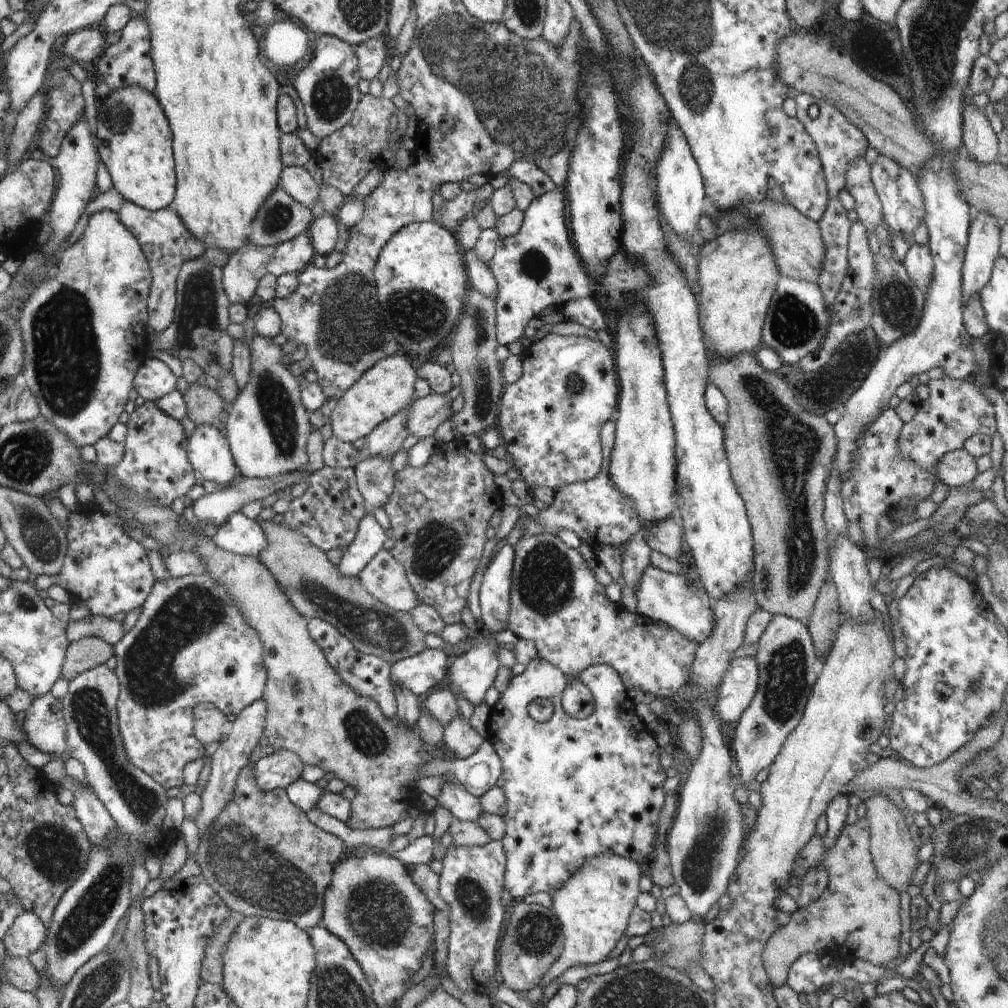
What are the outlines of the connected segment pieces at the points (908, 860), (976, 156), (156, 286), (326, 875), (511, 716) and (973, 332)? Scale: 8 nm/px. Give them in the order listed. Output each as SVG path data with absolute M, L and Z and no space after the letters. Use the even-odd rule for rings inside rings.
M874 793L864 803L867 808L866 820L871 834L869 851L877 875L898 892L906 890L911 884L914 871L920 865L916 858L918 851L908 832L909 826L904 823L904 816L900 813L900 809L884 794Z
M968 94L963 103L963 147L972 160L983 165L996 162L999 154L997 134L992 131L984 109L972 105Z
M126 201L116 211L122 224L136 237L149 264L152 275L151 289L147 298L148 326L156 332L166 330L172 324L175 307L175 282L184 262L202 257L205 244L186 228L184 221L170 207L149 211L133 202Z
M249 762L240 771L232 800L199 840L194 858L200 864L205 881L232 913L242 917L259 916L288 921L304 931L319 924L325 890L336 864L347 855L349 848L336 835L314 825L306 813L287 797L284 789L263 791L255 783L254 771Z
M542 657L533 658L528 664L526 670L515 675L507 690L499 694L498 701L490 706L490 716L488 719L488 736L487 739L496 750L497 755L500 757L502 763L502 770L498 777L496 786L504 792L506 799L507 810L503 815L505 822L504 836L499 840L504 847L506 855L506 866L504 871L505 888L514 898L526 898L528 894L550 894L552 897L555 892L558 892L563 884L574 875L580 867L583 867L588 859L600 855L607 855L613 853L627 859L636 861L640 866L646 869L647 863L650 858L659 851L654 845L654 836L658 830L658 814L664 806L664 790L662 784L667 776L665 770L662 769L659 761L659 752L661 748L657 745L652 731L646 726L634 711L634 705L628 696L626 687L623 680L618 676L618 673L608 665L594 665L578 675L580 682L590 689L594 695L595 708L592 714L585 719L573 719L567 716L567 712L562 709L562 693L566 685L570 683L571 677L567 677L560 669L553 664L550 664ZM536 698L548 698L554 705L554 712L550 720L545 723L539 723L528 715L528 704Z
M972 295L963 305L963 323L972 337L972 348L977 363L979 374L972 381L963 381L950 377L930 379L928 400L918 400L917 411L909 423L904 423L899 434L899 453L903 457L911 458L917 467L926 469L935 475L937 460L947 452L963 448L968 438L976 435L994 436L997 431L995 406L983 394L981 388L986 381L990 381L992 368L991 356L981 338L988 334L989 326L986 324L985 312L981 305L981 298Z

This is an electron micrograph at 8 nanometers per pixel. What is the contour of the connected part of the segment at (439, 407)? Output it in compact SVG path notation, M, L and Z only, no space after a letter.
M430 393L416 398L409 406L407 427L410 434L425 439L436 434L436 428L452 416L451 400L448 395Z

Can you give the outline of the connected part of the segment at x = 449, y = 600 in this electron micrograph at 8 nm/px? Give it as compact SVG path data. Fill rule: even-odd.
M454 438L445 446L437 445L424 466L413 467L407 464L395 472L394 490L383 504L396 539L389 553L403 566L417 600L434 608L447 625L461 622L460 613L468 606L472 576L484 554L486 528L492 514L500 506L498 489L493 473L479 455L473 454L466 447L463 438Z

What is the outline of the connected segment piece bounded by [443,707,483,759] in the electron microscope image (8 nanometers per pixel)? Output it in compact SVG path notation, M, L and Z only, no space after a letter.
M455 708L451 711L452 720L443 732L443 744L455 755L456 759L467 759L478 752L483 738L464 721Z

